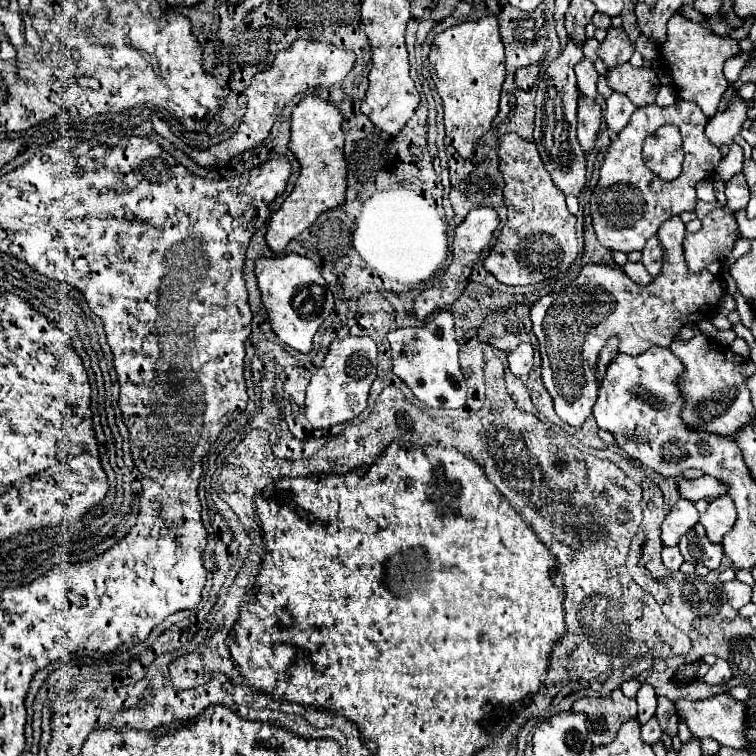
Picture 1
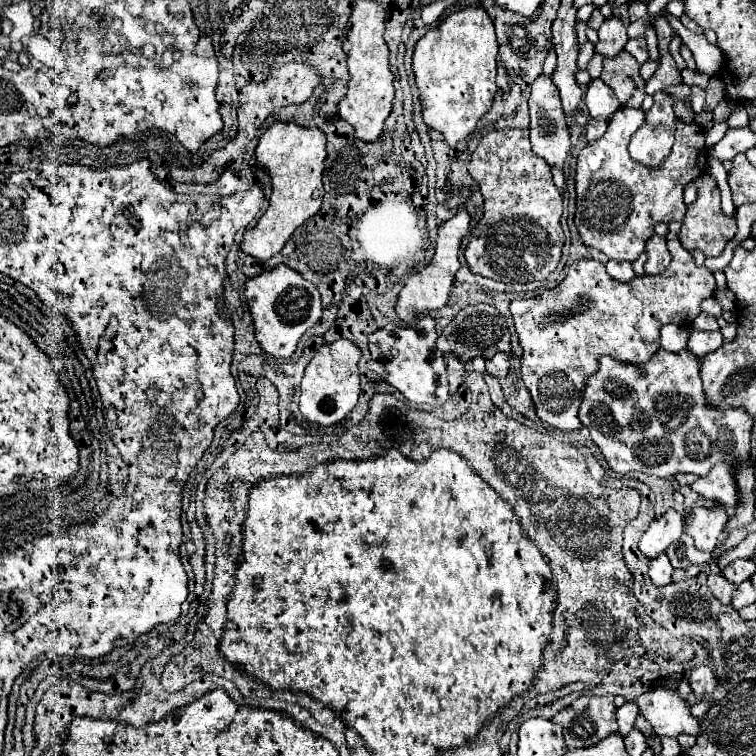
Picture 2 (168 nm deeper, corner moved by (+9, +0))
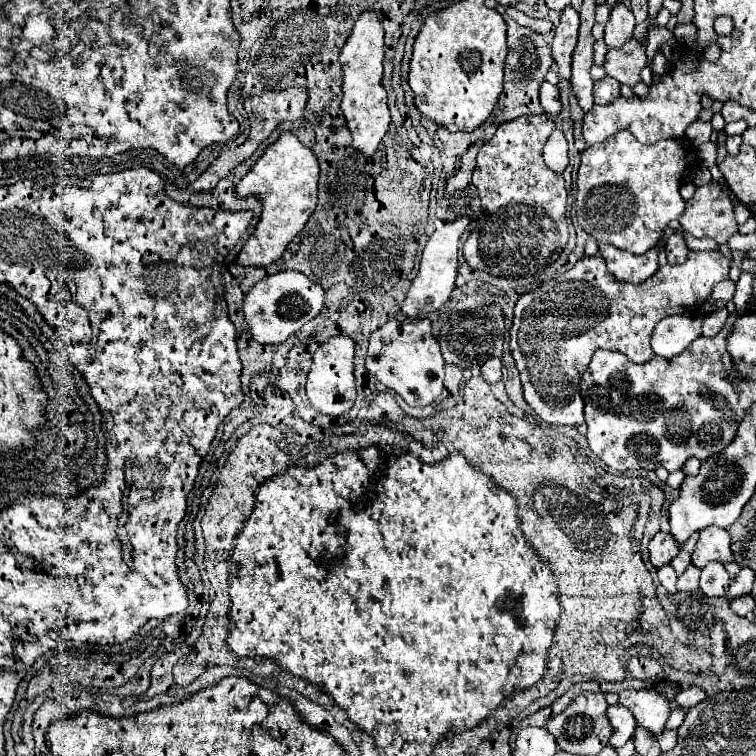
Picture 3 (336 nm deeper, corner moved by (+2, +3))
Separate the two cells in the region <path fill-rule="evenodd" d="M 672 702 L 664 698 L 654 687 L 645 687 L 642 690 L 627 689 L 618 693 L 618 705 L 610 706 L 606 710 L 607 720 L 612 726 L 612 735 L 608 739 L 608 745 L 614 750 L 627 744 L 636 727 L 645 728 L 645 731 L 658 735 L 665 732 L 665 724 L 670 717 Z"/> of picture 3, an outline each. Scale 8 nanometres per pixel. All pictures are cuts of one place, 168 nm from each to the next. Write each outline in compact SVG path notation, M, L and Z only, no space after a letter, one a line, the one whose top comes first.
M654 687L619 692L618 705L632 713L637 727L645 728L645 731L655 735L665 732L672 702L664 698Z
M608 705L606 716L612 726L612 735L608 739L608 745L612 749L618 750L627 744L630 738L633 738L637 727L636 722L633 720L632 713L620 705Z

